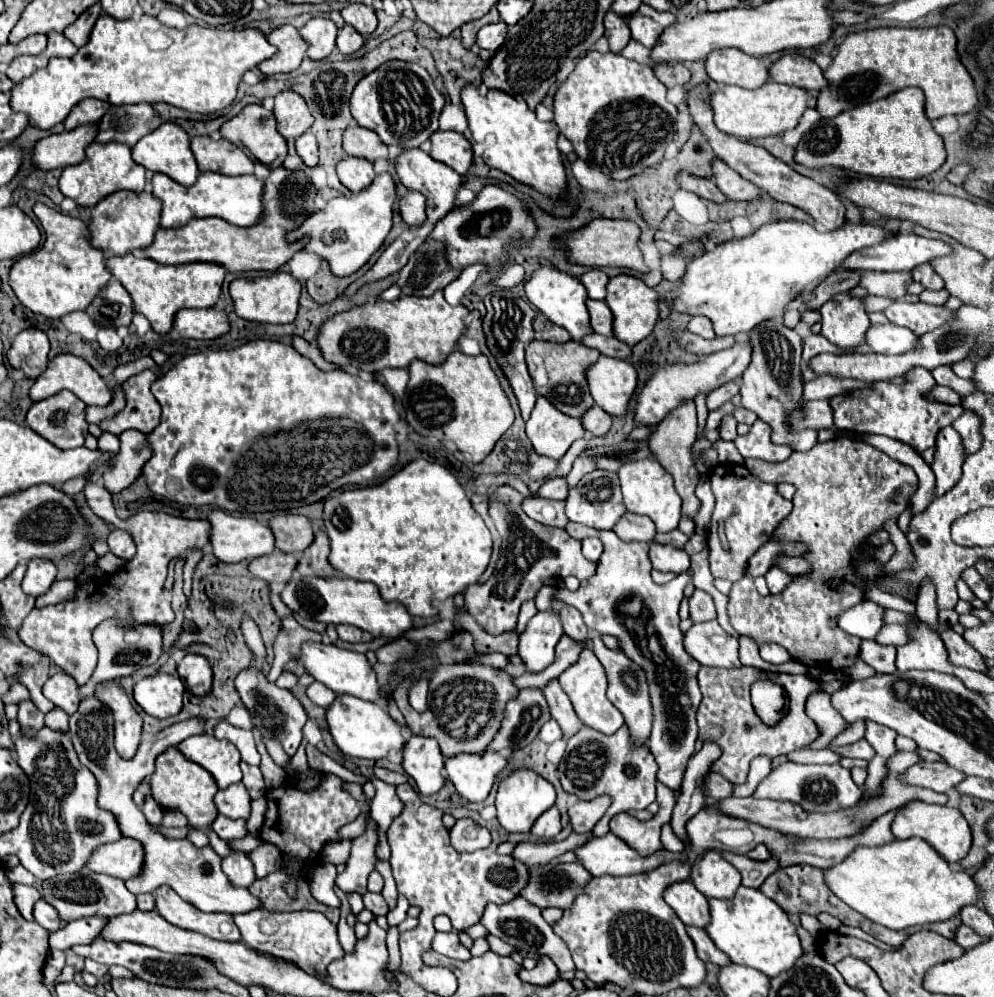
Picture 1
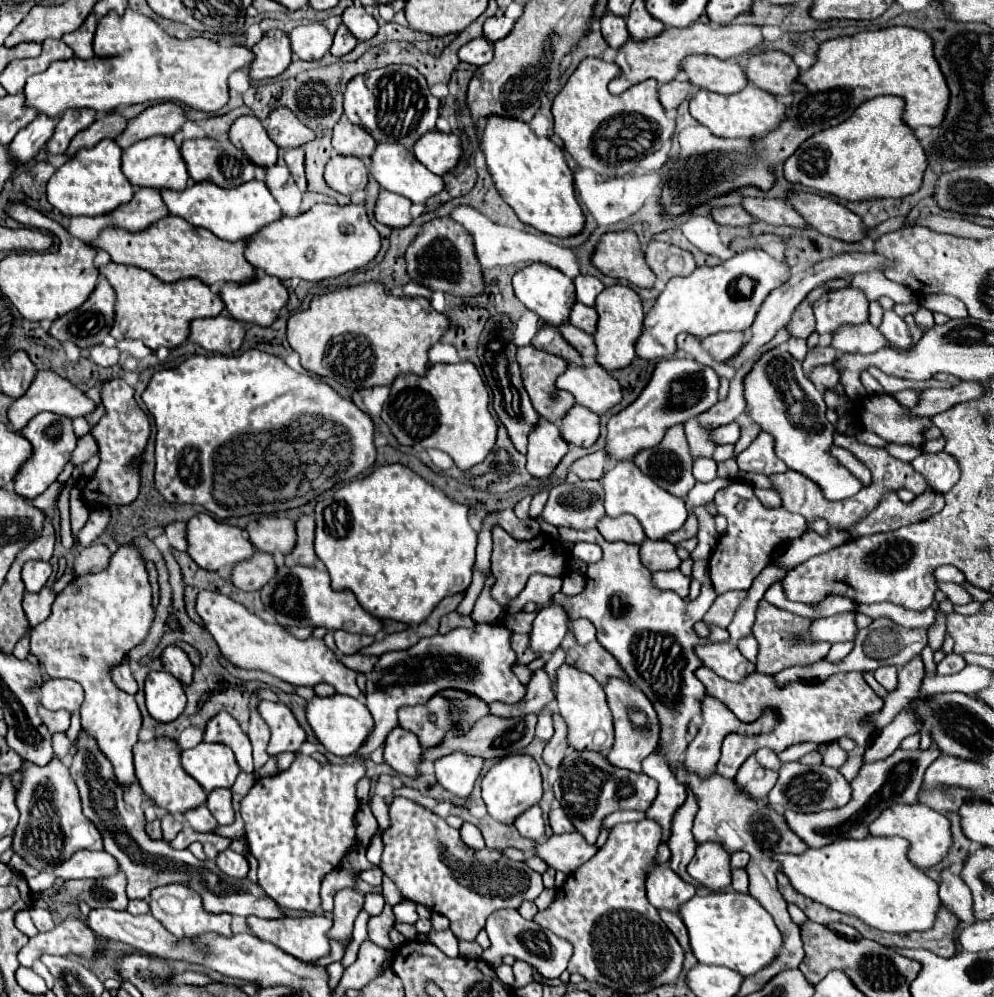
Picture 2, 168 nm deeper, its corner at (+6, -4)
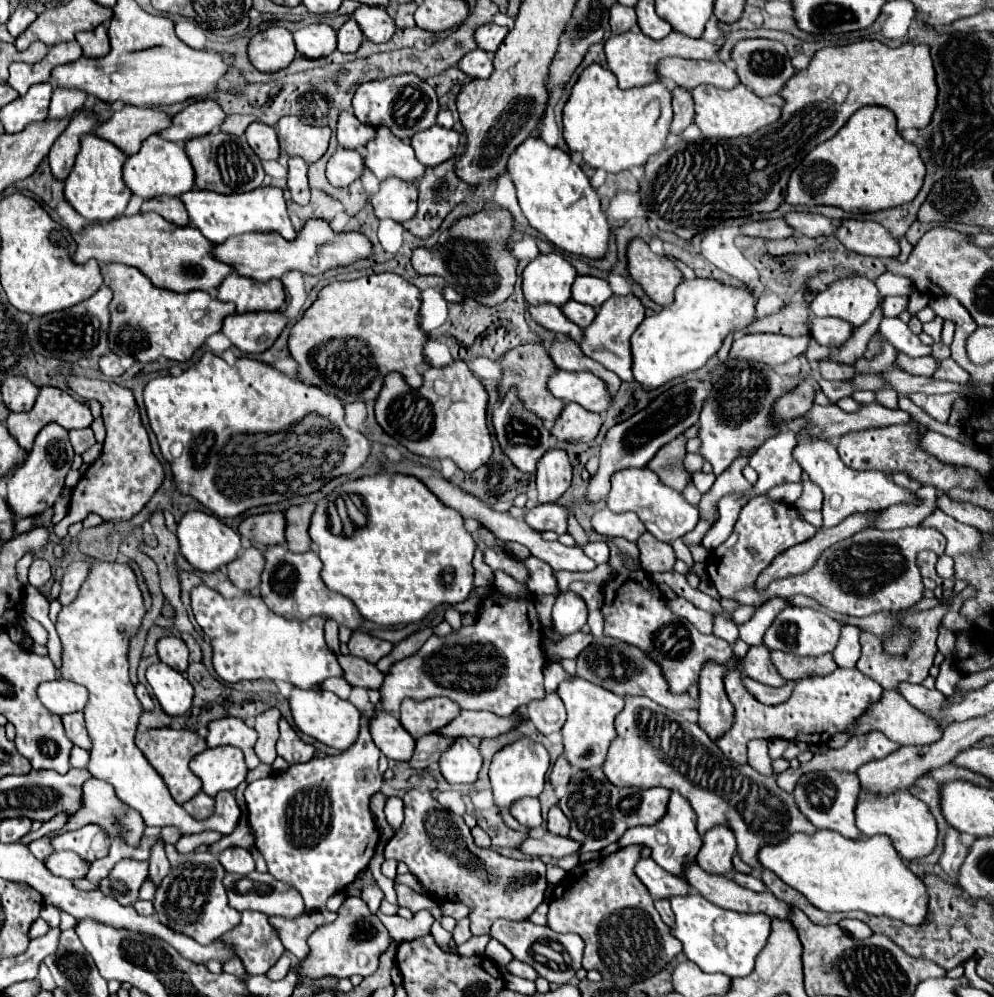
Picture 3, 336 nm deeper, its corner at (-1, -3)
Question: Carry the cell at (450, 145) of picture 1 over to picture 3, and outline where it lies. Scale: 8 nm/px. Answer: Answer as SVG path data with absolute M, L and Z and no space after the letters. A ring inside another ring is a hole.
M432 125L430 129L416 133L410 139L410 145L414 147L416 157L418 161L422 161L422 165L434 167L456 155L458 141L460 141L460 133L452 129L444 129L440 125Z

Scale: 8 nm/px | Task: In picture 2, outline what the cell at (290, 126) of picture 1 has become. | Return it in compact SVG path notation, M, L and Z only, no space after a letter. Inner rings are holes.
M279 106L269 114L267 134L279 148L297 148L315 138L313 130L301 124L287 106Z

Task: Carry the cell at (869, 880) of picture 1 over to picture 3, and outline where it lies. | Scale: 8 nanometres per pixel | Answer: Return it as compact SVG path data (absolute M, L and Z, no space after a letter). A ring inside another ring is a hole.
M828 829L816 831L814 835L794 833L786 841L764 845L758 851L758 861L826 913L864 911L868 915L900 919L908 925L918 925L926 917L926 887L898 857L888 837L878 835L850 841Z

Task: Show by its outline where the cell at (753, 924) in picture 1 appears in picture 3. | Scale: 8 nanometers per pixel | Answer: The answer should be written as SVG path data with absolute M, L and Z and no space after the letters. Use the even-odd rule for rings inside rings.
M698 891L670 899L674 911L672 937L682 943L682 953L694 961L704 973L726 973L728 977L746 977L754 969L756 955L768 941L770 919L762 913L748 915L722 909L706 901Z

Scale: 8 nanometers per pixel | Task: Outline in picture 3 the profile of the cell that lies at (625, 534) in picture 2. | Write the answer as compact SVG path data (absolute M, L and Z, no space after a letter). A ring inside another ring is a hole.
M602 509L592 517L592 529L606 537L622 537L626 541L636 541L646 527L636 517L636 513L612 513L610 509Z

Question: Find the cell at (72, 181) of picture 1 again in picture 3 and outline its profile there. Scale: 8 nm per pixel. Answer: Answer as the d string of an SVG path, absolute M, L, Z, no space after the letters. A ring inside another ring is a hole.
M88 133L80 139L80 153L76 155L76 163L68 179L64 181L64 197L66 201L88 221L112 221L124 215L124 209L132 197L122 181L122 165L126 157L124 153L106 139Z

